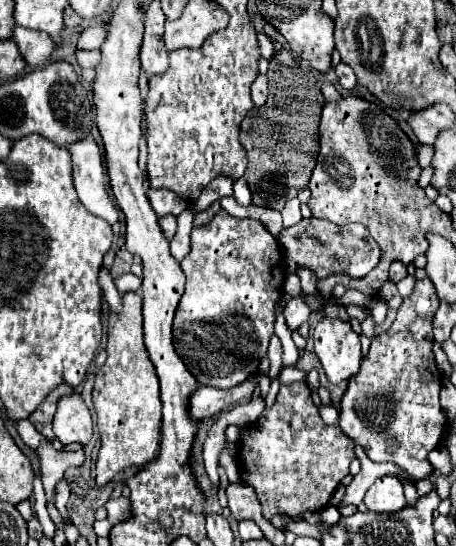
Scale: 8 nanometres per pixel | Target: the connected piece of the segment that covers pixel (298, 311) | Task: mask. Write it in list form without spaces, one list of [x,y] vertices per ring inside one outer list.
[[[299,295],[299,297],[293,297],[287,307],[285,307],[285,319],[287,319],[287,327],[293,331],[297,329],[299,325],[303,325],[311,315],[311,307],[305,303],[305,299]]]

